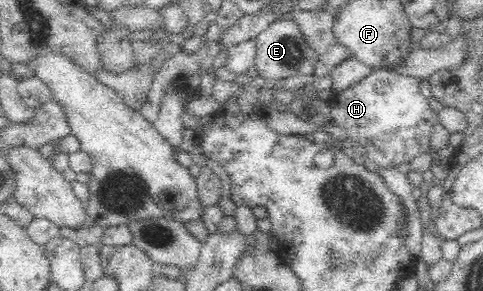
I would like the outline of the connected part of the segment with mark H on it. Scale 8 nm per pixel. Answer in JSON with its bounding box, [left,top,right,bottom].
[328,70,439,172]

